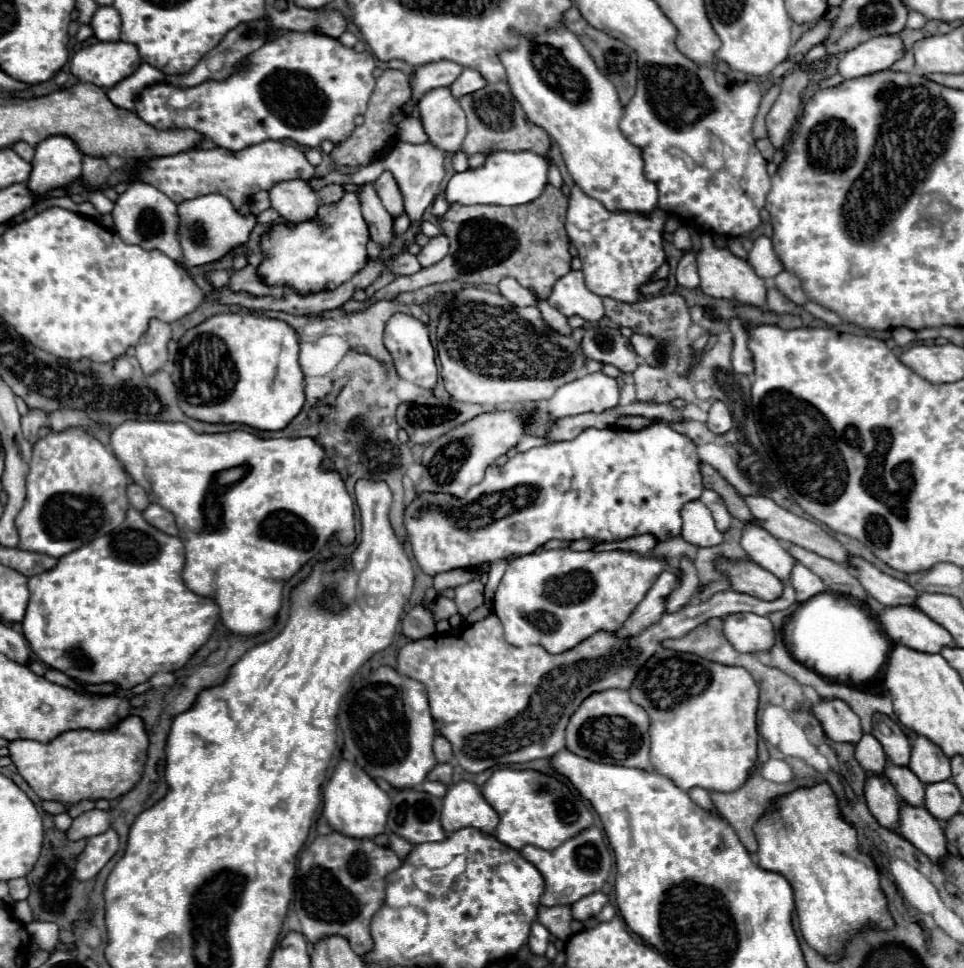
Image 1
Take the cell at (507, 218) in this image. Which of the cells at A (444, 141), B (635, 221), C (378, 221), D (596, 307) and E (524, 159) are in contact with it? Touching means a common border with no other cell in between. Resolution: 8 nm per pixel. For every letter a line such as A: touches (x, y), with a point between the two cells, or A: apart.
A: apart
B: touches (565, 220)
C: apart
D: touches (556, 282)
E: touches (501, 204)

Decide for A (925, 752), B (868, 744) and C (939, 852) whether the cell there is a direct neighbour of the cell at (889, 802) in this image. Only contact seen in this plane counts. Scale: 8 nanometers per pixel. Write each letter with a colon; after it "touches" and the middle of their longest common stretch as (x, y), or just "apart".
A: apart
B: touches (874, 772)
C: touches (898, 815)

